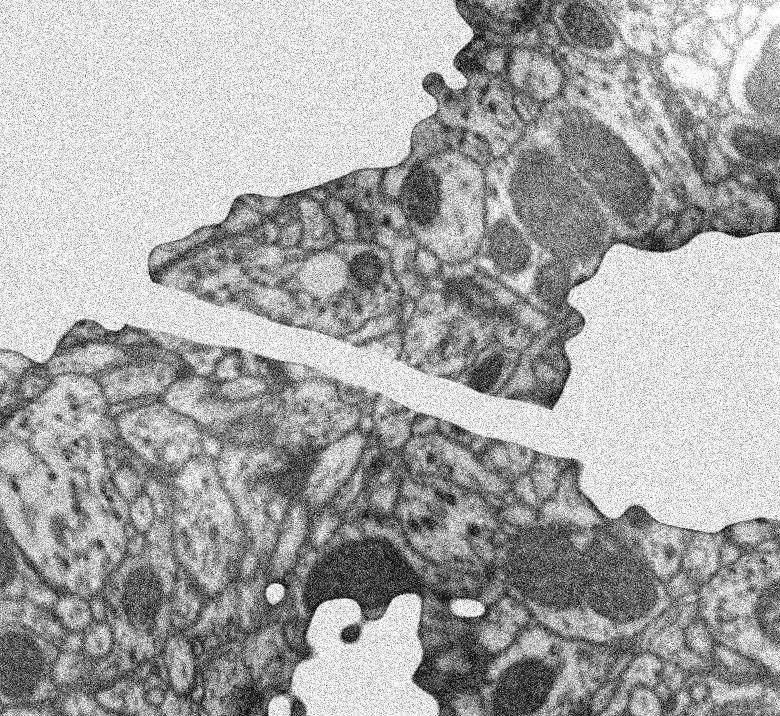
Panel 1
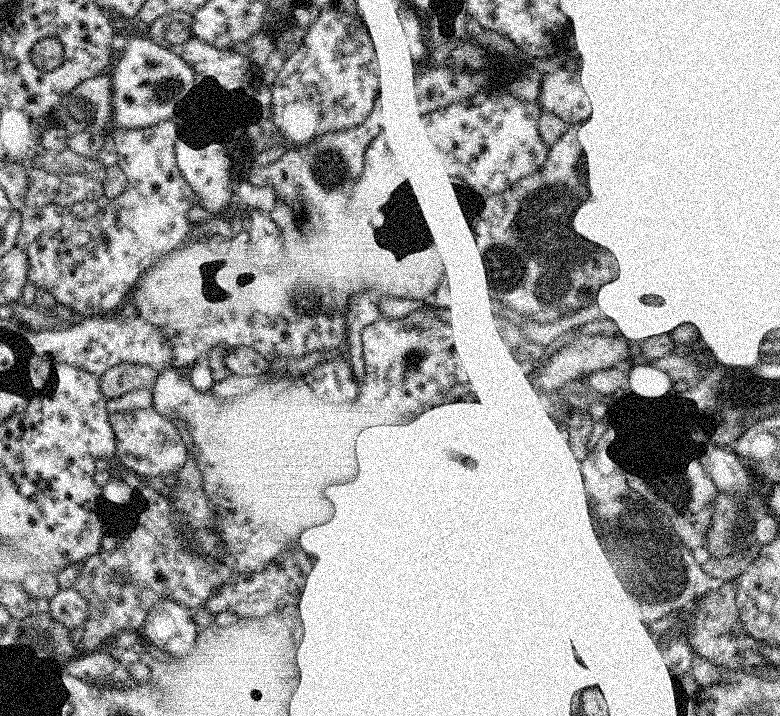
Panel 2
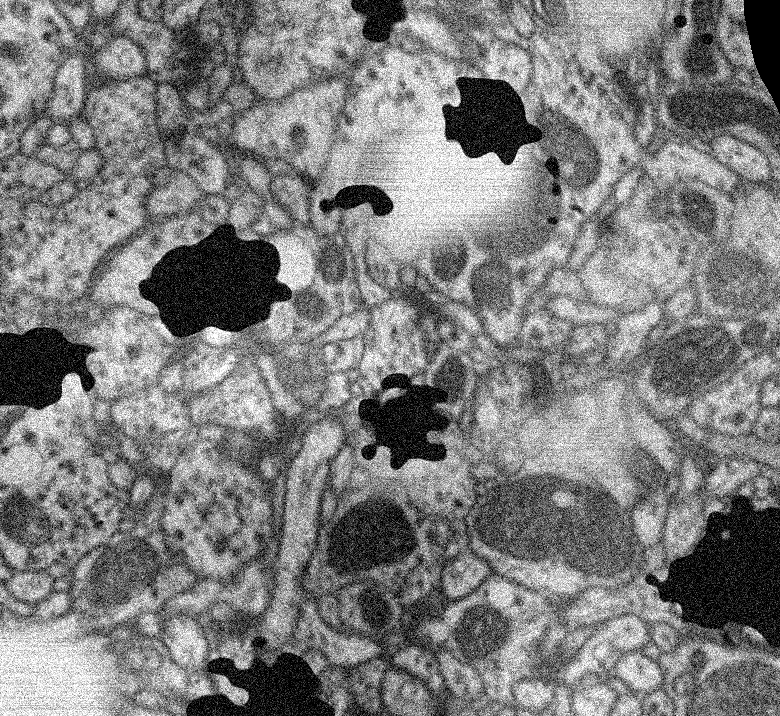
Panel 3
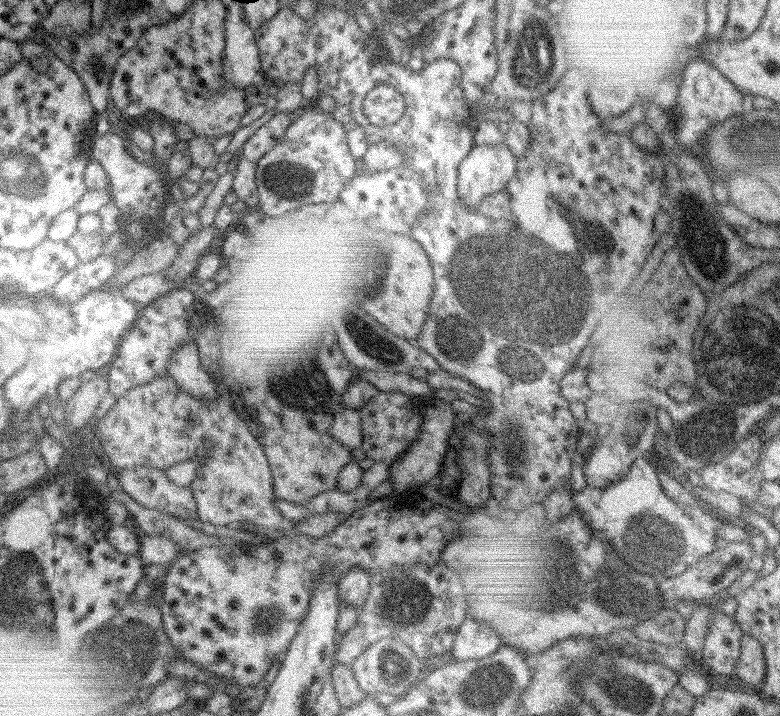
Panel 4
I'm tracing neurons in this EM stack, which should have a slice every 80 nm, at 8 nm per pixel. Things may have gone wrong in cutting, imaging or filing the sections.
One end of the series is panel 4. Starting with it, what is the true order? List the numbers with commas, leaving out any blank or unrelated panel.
4, 3, 1, 2

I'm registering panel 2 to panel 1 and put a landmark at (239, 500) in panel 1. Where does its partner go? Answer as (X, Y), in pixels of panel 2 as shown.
(238, 505)

